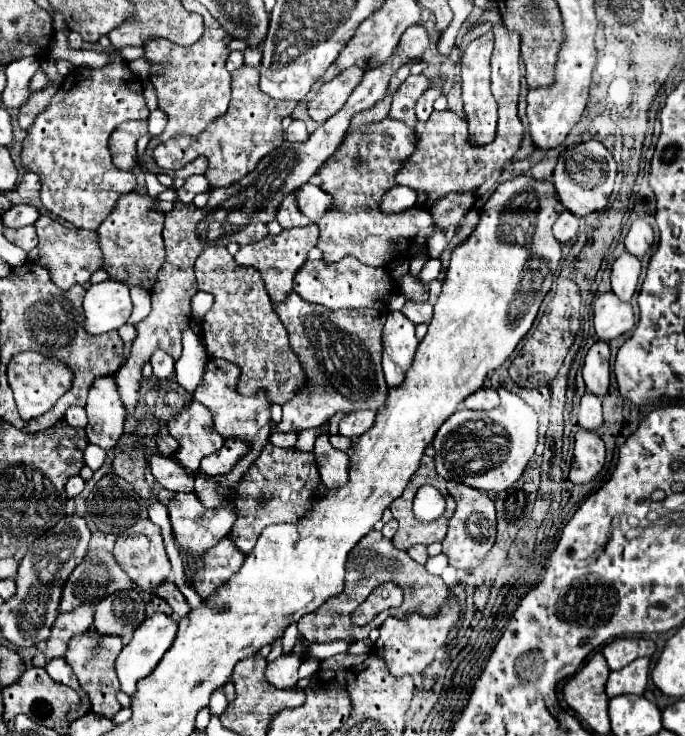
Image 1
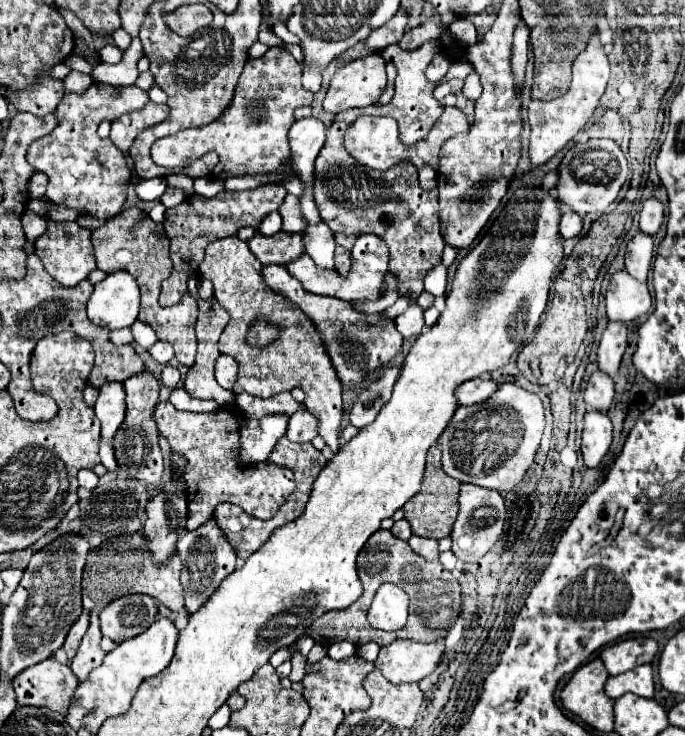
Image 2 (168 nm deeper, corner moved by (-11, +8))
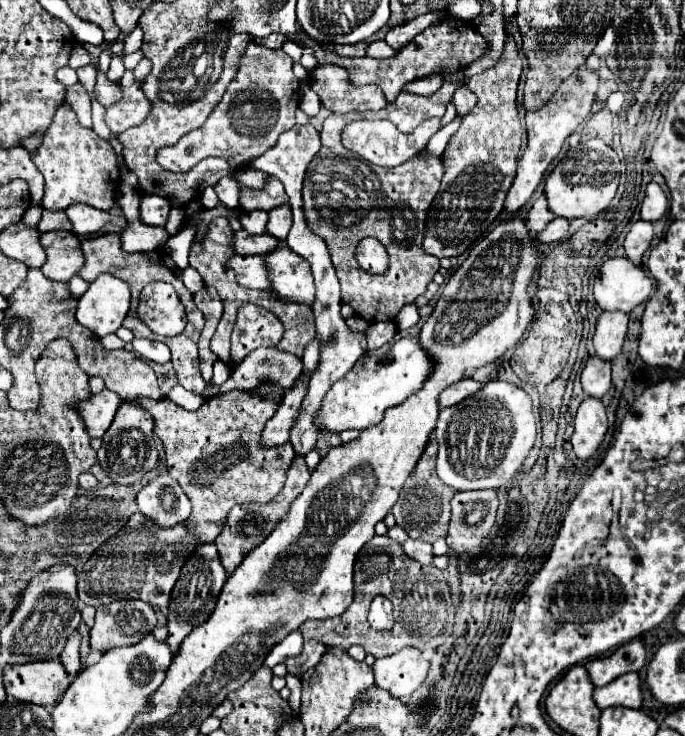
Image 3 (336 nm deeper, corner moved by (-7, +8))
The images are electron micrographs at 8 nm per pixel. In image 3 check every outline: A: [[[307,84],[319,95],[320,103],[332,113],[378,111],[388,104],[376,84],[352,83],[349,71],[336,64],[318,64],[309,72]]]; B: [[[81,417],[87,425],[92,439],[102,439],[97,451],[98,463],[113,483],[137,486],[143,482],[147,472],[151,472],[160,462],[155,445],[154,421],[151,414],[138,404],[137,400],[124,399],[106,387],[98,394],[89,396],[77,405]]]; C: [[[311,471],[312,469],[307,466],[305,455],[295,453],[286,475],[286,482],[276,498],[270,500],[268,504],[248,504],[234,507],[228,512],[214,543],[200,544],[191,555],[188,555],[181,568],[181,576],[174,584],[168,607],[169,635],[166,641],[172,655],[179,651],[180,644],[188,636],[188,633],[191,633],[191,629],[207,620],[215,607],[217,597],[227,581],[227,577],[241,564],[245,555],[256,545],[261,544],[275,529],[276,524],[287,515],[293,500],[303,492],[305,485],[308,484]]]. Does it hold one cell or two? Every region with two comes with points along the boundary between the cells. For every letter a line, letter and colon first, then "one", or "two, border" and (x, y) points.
A: one
B: two, border (122, 400), (112, 419), (102, 438)
C: two, border (214, 543), (220, 562), (228, 575)

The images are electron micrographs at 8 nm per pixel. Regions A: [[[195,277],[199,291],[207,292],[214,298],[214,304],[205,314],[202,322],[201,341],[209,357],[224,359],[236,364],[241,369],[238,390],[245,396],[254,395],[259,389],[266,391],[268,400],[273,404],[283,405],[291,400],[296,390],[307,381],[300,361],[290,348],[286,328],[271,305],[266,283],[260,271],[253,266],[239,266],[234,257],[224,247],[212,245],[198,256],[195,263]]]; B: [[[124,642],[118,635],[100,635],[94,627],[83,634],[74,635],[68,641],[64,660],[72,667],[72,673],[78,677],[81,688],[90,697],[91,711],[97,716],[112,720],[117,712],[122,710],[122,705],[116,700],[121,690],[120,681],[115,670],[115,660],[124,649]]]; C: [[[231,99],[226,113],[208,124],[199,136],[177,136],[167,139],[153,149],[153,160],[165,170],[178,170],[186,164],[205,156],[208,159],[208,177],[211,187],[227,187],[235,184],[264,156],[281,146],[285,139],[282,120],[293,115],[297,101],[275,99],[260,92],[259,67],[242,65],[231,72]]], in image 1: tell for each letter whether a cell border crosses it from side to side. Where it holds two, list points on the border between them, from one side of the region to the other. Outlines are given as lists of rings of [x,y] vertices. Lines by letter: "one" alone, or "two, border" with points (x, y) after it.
A: one
B: one
C: one

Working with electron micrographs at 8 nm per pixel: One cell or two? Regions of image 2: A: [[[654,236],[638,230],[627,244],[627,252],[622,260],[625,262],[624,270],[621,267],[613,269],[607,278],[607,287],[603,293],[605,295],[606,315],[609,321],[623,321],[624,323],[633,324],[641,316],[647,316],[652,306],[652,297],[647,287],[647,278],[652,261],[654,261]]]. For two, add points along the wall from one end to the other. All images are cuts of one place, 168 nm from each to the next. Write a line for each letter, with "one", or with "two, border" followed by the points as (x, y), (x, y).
A: two, border (624, 270), (628, 271), (636, 279), (645, 282)

